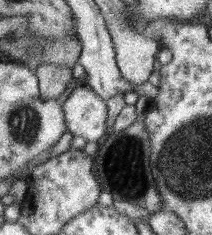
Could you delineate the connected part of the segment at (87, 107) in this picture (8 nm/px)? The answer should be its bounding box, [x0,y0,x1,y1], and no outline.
[62,84,108,142]

